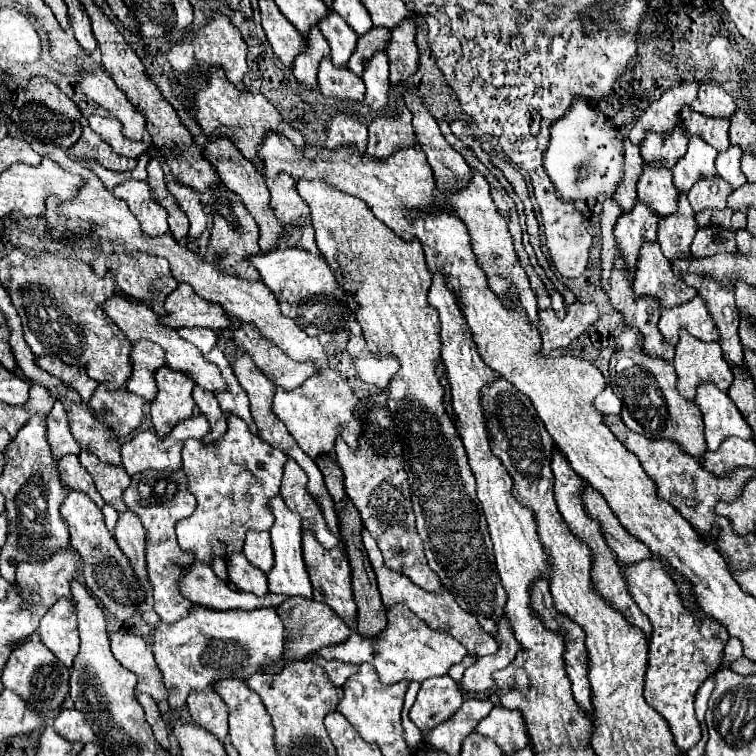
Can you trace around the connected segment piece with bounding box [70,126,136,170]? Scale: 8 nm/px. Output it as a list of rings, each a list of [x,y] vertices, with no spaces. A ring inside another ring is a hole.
[[[90,126],[82,128],[80,140],[70,148],[70,154],[74,158],[94,158],[96,162],[102,162],[102,166],[110,166],[112,170],[134,170],[136,160],[126,158],[122,154],[116,154],[110,144],[106,144]]]

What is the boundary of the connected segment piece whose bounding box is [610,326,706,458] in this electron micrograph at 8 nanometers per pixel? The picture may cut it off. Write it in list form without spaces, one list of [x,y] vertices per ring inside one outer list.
[[[624,326],[618,336],[618,344],[620,346],[610,364],[610,388],[622,400],[622,422],[646,438],[674,438],[690,456],[702,458],[706,452],[702,414],[694,402],[680,396],[672,362],[646,354],[642,350],[642,334],[636,326]]]

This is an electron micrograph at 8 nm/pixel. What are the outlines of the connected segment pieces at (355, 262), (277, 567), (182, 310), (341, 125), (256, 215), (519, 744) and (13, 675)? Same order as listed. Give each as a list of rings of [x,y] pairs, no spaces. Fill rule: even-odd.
[[[296,180],[296,190],[310,206],[312,226],[316,230],[316,244],[320,252],[326,256],[330,266],[338,270],[342,278],[342,286],[350,292],[354,290],[354,300],[360,304],[356,312],[356,320],[362,326],[362,334],[374,354],[394,354],[400,360],[398,374],[390,380],[390,396],[388,408],[392,410],[392,418],[400,428],[404,442],[404,462],[408,468],[408,478],[412,486],[412,508],[416,514],[416,528],[424,542],[424,552],[430,568],[438,574],[444,588],[456,598],[462,610],[470,612],[478,624],[496,638],[498,622],[504,616],[506,606],[506,590],[500,582],[498,570],[494,566],[492,540],[488,534],[486,518],[482,506],[476,498],[476,482],[474,474],[468,466],[466,450],[462,440],[454,430],[454,422],[446,412],[444,394],[446,388],[440,384],[440,346],[438,346],[438,312],[428,304],[428,288],[430,288],[430,272],[424,260],[422,244],[414,240],[400,238],[394,230],[390,230],[384,222],[380,222],[370,206],[364,200],[350,196],[324,180]]]
[[[282,494],[270,498],[268,502],[272,514],[274,514],[274,526],[270,528],[270,536],[272,536],[272,550],[274,550],[274,566],[268,572],[268,590],[276,592],[276,594],[286,594],[286,596],[312,596],[312,586],[306,574],[306,566],[304,566],[304,558],[302,558],[302,518],[292,512]]]
[[[180,284],[170,298],[164,300],[166,314],[162,316],[162,324],[166,328],[178,330],[178,328],[194,328],[194,326],[204,326],[212,330],[222,330],[230,326],[230,320],[226,318],[224,308],[220,308],[214,302],[206,302],[200,298],[192,286]]]
[[[338,112],[326,126],[326,146],[358,146],[366,150],[368,128],[356,116]]]
[[[224,136],[218,138],[218,142],[210,142],[210,146],[204,146],[204,154],[208,158],[208,162],[218,170],[218,176],[222,178],[222,184],[234,192],[236,196],[240,196],[242,204],[246,206],[246,210],[252,214],[252,218],[256,220],[258,228],[260,228],[260,250],[262,254],[270,252],[272,248],[276,248],[278,240],[282,240],[286,228],[282,226],[282,222],[278,220],[278,216],[274,214],[274,210],[270,208],[270,192],[268,192],[268,186],[262,178],[262,174],[256,172],[254,164],[250,160],[246,160],[240,150]]]
[[[496,706],[474,730],[476,734],[490,738],[498,744],[504,754],[514,754],[528,746],[524,718],[518,710],[506,710]]]
[[[34,632],[26,638],[26,642],[22,642],[18,648],[12,650],[12,654],[2,670],[2,684],[4,684],[4,688],[14,690],[24,700],[28,700],[36,710],[50,712],[50,710],[56,710],[62,706],[64,696],[70,690],[68,676],[70,676],[68,668],[64,668],[64,664],[60,664],[56,660],[56,656],[50,650],[46,650],[46,646],[40,642],[40,636]]]

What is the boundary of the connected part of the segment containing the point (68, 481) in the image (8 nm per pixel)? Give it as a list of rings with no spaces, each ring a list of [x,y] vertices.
[[[74,454],[62,456],[60,462],[58,462],[58,470],[60,470],[62,482],[64,482],[70,490],[78,490],[78,492],[88,494],[88,496],[96,502],[98,508],[104,506],[102,496],[98,494],[92,478],[90,478],[90,474],[84,470],[84,466],[82,466],[80,460],[78,460],[78,456],[74,456]]]

